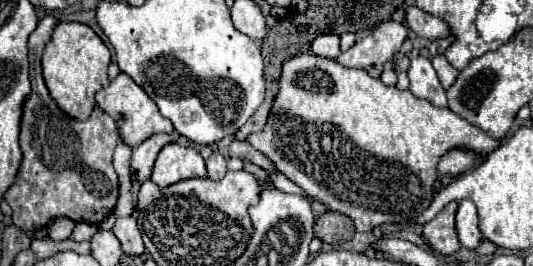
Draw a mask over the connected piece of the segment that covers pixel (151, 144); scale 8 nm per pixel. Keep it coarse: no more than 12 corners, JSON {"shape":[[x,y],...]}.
{"shape":[[152,135],[132,153],[132,177],[150,179],[160,149],[180,135]]}

